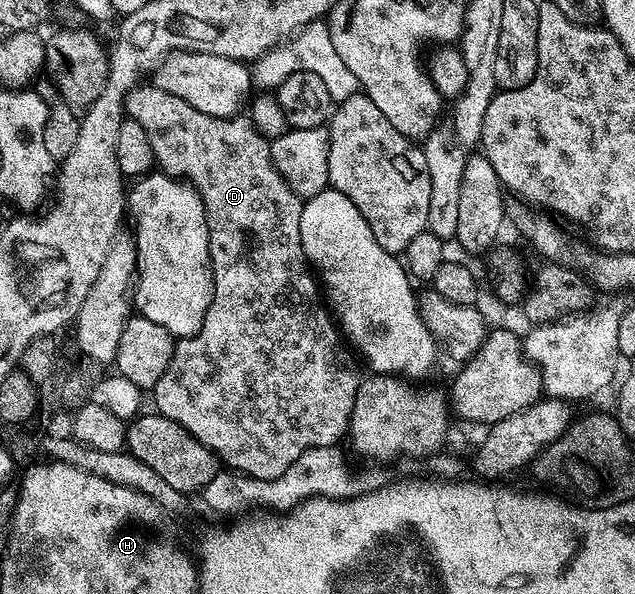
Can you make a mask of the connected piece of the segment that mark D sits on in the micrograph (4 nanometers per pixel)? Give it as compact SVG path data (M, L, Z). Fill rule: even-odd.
M138 85L130 93L125 99L125 114L128 118L139 121L139 125L143 125L143 129L147 129L147 137L151 140L156 166L166 175L184 177L201 194L209 226L209 260L213 262L213 300L203 317L203 325L194 335L187 335L176 340L173 356L167 369L163 369L163 375L151 388L153 403L157 406L154 407L156 414L183 425L183 429L187 429L187 433L194 435L204 447L208 447L214 455L218 456L220 462L228 470L249 475L253 479L279 477L305 451L340 444L340 439L343 439L348 430L351 409L355 403L355 393L363 378L363 371L357 368L358 360L355 358L354 352L347 346L338 324L331 318L330 312L319 294L318 280L311 270L309 260L305 258L305 250L301 244L301 234L299 233L299 217L303 200L300 195L296 195L291 190L287 181L275 169L273 158L269 152L270 140L261 136L248 118L224 119L223 117L211 117L211 113L199 113L199 109L191 109L191 105L187 105L187 101L182 101L180 97L175 97L172 93L166 93L163 89L152 85Z

